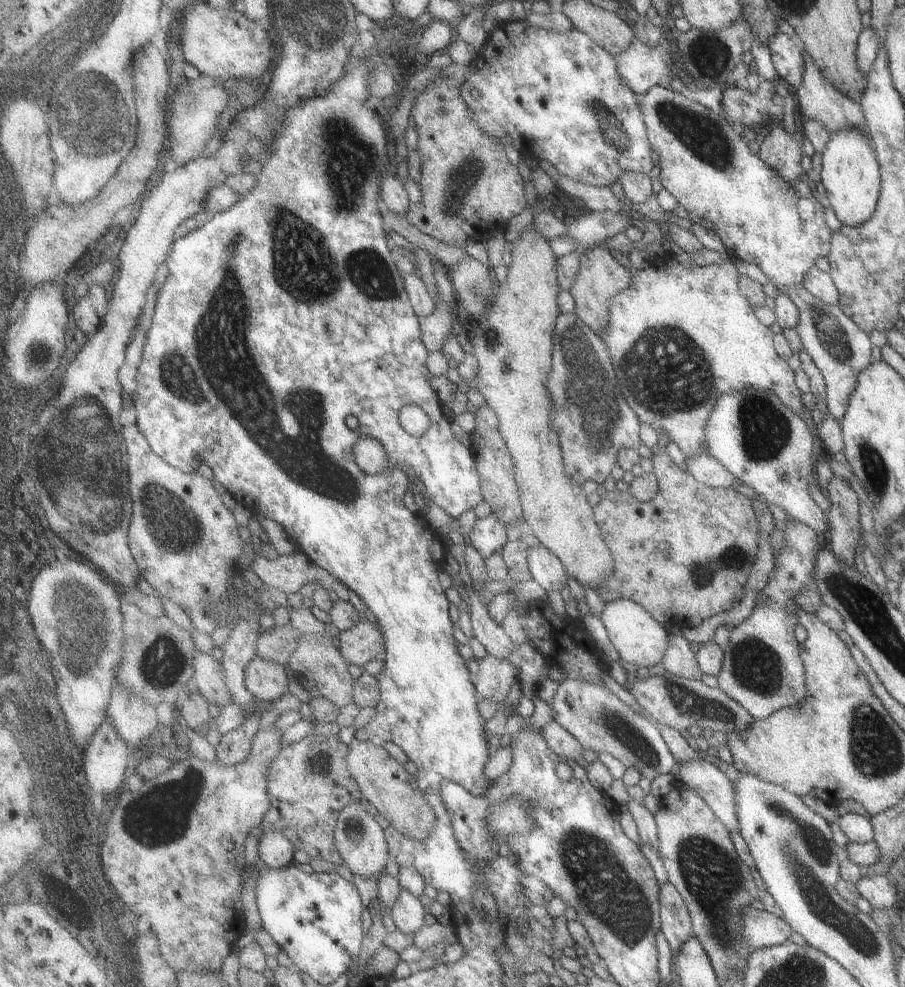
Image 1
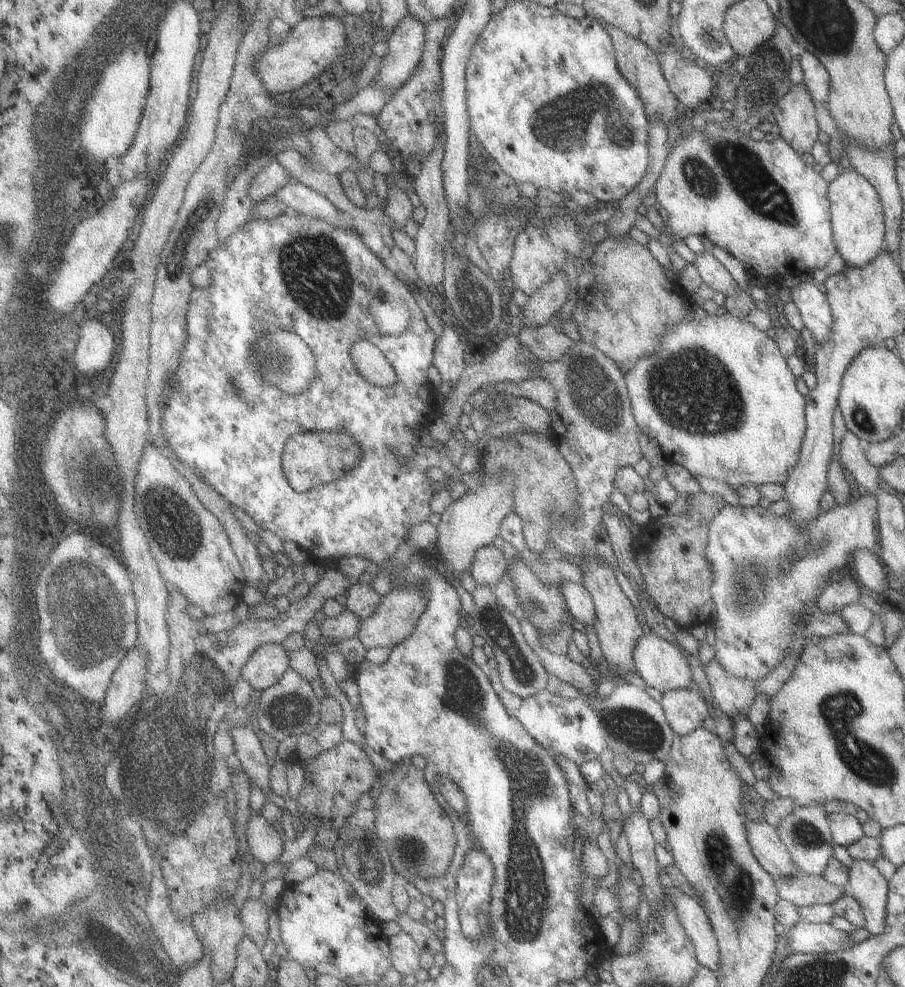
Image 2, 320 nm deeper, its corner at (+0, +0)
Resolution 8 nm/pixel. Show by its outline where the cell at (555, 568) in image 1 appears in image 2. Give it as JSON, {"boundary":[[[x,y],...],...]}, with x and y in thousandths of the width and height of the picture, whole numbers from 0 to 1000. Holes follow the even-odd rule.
{"boundary":[[[621,589],[619,597],[623,602],[631,624],[642,631],[642,634],[659,632],[660,617],[651,597],[633,589]]]}

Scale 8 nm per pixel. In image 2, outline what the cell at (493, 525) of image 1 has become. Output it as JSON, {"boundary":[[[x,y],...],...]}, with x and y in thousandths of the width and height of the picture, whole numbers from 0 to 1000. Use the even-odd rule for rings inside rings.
{"boundary":[[[543,551],[527,558],[519,579],[528,593],[546,595],[557,587],[561,571],[562,567],[558,565],[556,558]]]}

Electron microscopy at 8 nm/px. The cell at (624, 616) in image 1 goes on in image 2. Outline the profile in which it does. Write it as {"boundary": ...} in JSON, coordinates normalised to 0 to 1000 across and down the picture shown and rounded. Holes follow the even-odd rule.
{"boundary":[[[722,640],[705,649],[701,670],[704,683],[731,703],[760,698],[767,691],[767,681],[756,659]]]}

